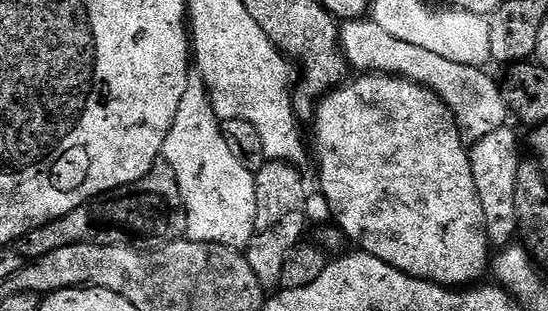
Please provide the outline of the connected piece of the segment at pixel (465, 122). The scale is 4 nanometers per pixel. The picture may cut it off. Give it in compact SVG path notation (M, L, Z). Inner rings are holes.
M370 18L353 19L342 24L339 42L343 48L343 56L352 68L359 73L378 73L380 75L399 75L414 83L428 87L451 112L455 118L457 129L464 143L473 145L481 141L481 137L489 137L489 133L508 126L509 108L500 84L495 84L482 67L459 65L440 54L429 53L420 46L409 45L400 38L381 29Z

